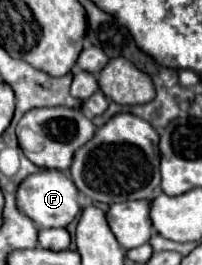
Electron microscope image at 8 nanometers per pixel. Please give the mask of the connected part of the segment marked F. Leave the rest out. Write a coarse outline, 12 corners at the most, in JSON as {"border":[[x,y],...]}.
{"border":[[61,171],[29,175],[17,207],[39,229],[67,227],[81,211]]}

